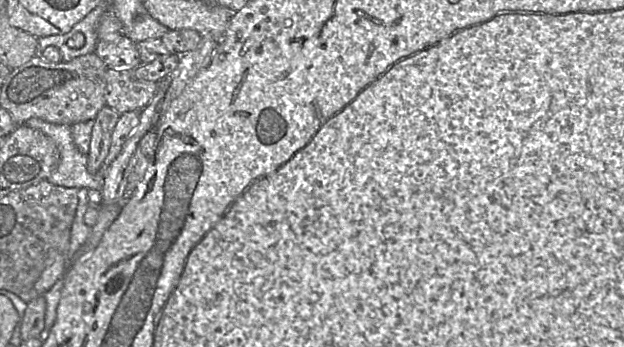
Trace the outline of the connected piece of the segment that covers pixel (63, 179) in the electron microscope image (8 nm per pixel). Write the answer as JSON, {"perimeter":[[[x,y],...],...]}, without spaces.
{"perimeter":[[[30,118],[23,125],[42,131],[54,140],[59,149],[59,164],[47,179],[50,183],[66,188],[102,190],[102,171],[95,174],[88,171],[88,156],[76,147],[70,125],[54,124],[39,118]]]}

